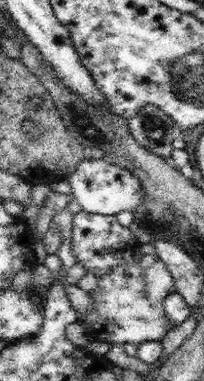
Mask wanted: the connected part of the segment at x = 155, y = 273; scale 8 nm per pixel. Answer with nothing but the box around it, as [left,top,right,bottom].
[77,253,174,345]

